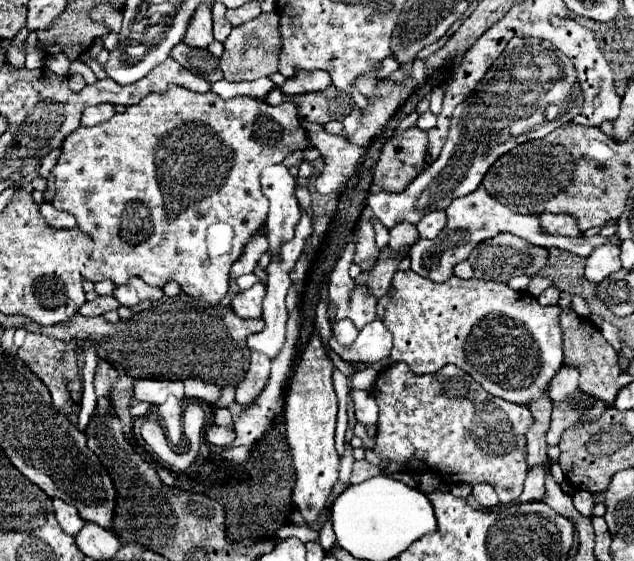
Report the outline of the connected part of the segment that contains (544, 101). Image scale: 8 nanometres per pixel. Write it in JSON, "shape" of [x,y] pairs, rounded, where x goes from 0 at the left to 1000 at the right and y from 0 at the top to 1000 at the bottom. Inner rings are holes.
{"shape":[[[811,66],[751,152],[744,169],[716,194],[697,273],[631,348],[587,344],[580,365],[606,405],[631,394],[659,398],[672,376],[703,373],[719,351],[751,340],[773,294],[808,262],[868,241],[921,191],[912,134],[899,105],[871,77],[845,66]]]}

